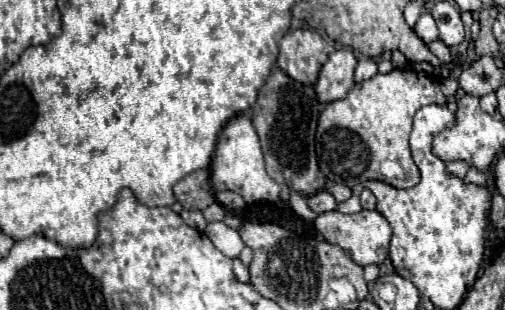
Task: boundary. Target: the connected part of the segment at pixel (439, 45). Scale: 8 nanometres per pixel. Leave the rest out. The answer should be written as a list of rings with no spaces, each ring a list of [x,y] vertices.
[[[434,40],[434,42],[430,42],[428,44],[428,48],[430,48],[430,52],[440,60],[440,62],[452,62],[452,54],[450,54],[450,48],[442,42],[442,40]]]

